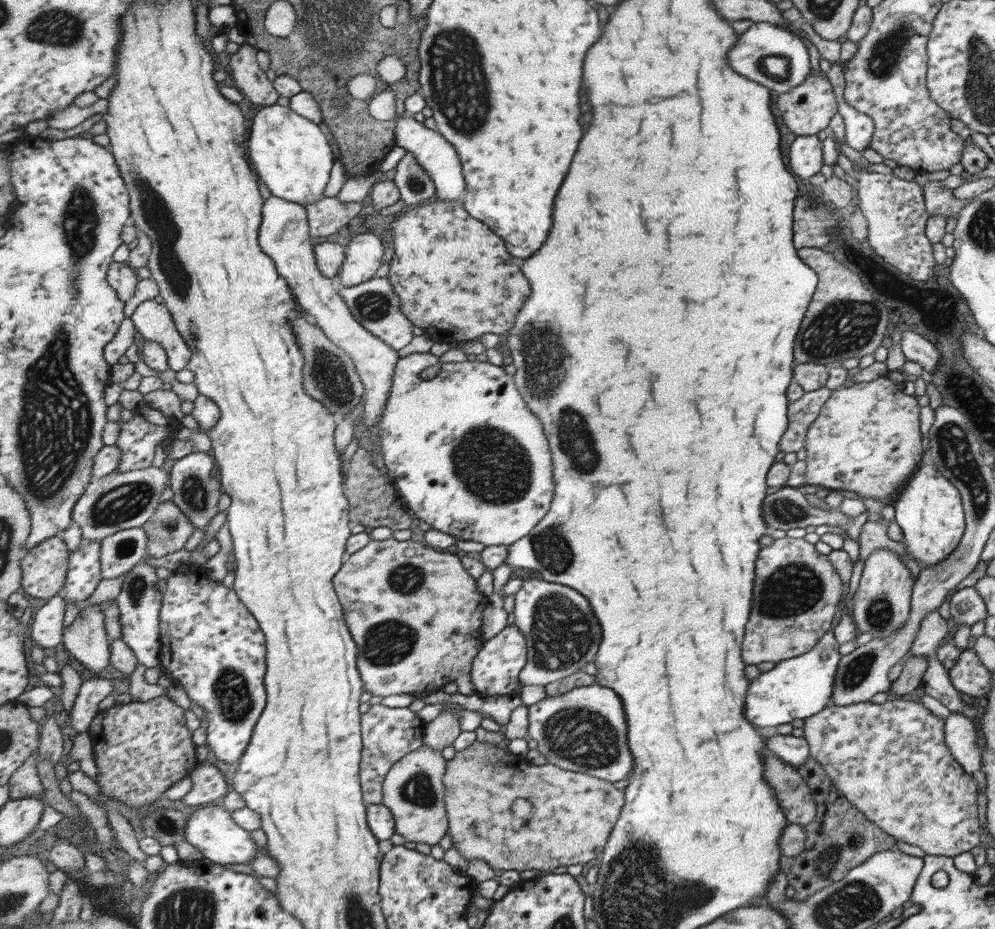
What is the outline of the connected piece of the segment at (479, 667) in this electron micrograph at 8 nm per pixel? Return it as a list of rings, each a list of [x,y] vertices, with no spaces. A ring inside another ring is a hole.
[[[515,624],[507,626],[505,631],[491,640],[485,641],[479,655],[475,657],[472,667],[472,680],[479,695],[497,696],[511,695],[518,692],[523,685],[520,681],[520,674],[529,662],[529,649],[527,639],[523,631]]]

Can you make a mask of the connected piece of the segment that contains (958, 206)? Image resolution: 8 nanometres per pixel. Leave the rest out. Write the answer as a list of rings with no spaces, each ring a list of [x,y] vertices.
[[[941,181],[923,185],[922,195],[928,216],[945,215],[957,217],[959,211],[974,198],[954,198],[951,189],[939,189]]]

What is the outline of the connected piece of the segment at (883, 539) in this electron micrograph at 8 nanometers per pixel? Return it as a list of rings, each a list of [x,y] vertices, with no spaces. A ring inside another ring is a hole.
[[[881,519],[872,522],[865,521],[858,535],[859,552],[858,558],[864,560],[876,548],[888,548],[889,550],[901,550],[901,544],[887,537],[886,528],[890,521]]]

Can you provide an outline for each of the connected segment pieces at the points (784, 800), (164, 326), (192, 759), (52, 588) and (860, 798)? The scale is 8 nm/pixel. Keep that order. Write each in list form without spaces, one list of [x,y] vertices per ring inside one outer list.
[[[771,753],[762,756],[762,767],[762,779],[774,791],[785,820],[801,826],[811,822],[816,804],[806,782],[795,768]]]
[[[146,300],[134,309],[130,316],[135,331],[147,341],[160,342],[167,351],[168,363],[172,370],[179,372],[188,368],[192,350],[178,331],[172,312],[163,302]]]
[[[169,695],[147,702],[120,699],[93,719],[89,733],[100,772],[97,784],[103,794],[117,802],[126,799],[131,808],[141,808],[163,798],[173,784],[189,777],[199,765],[186,711]]]
[[[53,537],[29,550],[22,560],[22,587],[31,597],[51,599],[66,586],[70,569],[70,548]]]
[[[889,698],[881,704],[874,702],[856,702],[847,706],[825,707],[823,710],[812,714],[809,718],[803,720],[803,738],[806,740],[809,754],[815,759],[815,762],[821,766],[828,780],[838,790],[840,796],[849,804],[852,804],[867,821],[879,827],[885,834],[892,836],[899,842],[917,846],[927,855],[954,857],[956,854],[964,853],[979,844],[979,822],[977,821],[977,795],[975,793],[975,781],[971,779],[971,773],[965,772],[960,763],[953,760],[949,749],[943,742],[944,720],[939,720],[937,716],[931,713],[921,703],[913,701],[896,700]]]

